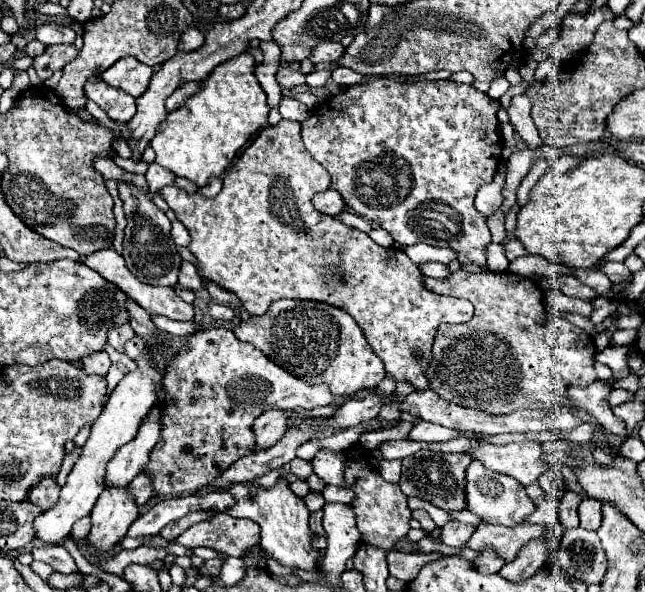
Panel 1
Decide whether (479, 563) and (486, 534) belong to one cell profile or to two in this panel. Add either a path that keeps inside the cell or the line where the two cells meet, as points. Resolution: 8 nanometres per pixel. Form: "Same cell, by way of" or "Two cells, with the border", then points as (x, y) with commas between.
Two cells, with the border (479, 552), (486, 548), (493, 548), (494, 552), (496, 552), (498, 556), (501, 556), (505, 560), (505, 562)

